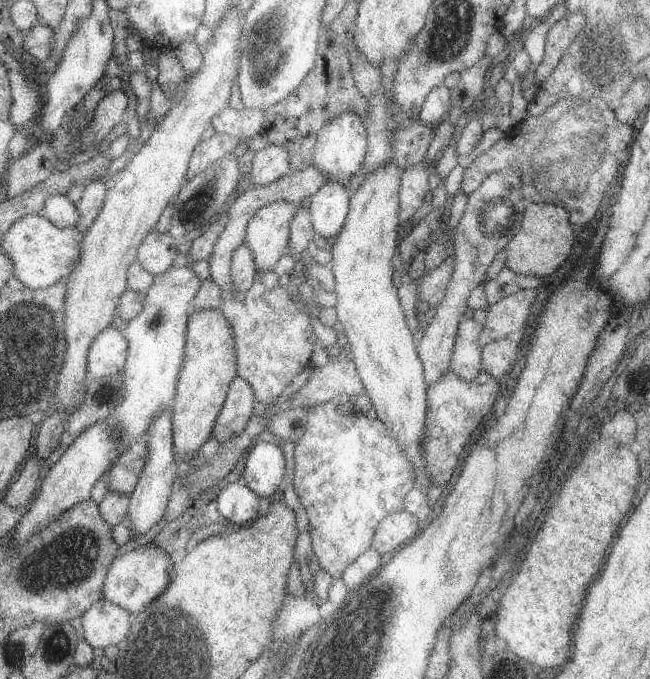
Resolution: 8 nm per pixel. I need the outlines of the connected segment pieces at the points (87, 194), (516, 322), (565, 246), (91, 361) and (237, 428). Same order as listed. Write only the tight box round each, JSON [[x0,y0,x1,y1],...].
[[73,180,105,232],[477,290,535,348],[505,204,573,276],[85,328,127,384],[211,376,255,444]]

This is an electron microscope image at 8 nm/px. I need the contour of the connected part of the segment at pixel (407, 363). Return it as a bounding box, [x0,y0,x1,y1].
[329,164,427,486]

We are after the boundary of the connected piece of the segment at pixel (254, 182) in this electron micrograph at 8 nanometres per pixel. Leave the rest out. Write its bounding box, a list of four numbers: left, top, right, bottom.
[249,146,289,188]

